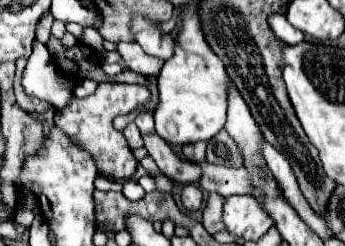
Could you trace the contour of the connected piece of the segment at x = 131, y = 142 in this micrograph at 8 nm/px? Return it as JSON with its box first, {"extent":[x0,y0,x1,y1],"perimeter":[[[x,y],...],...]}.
{"extent":[122,123,144,150],"perimeter":[[[130,123],[130,125],[126,125],[122,133],[124,133],[124,137],[126,137],[126,141],[131,150],[135,150],[144,146],[141,133],[138,127],[134,125],[134,123]]]}

